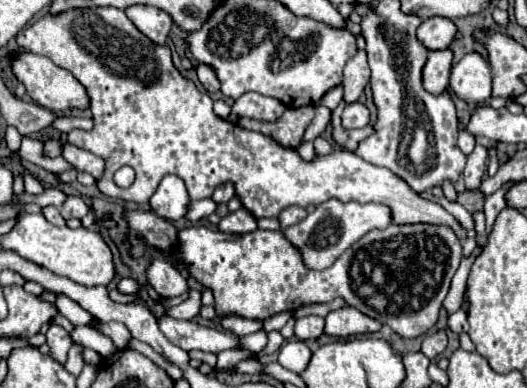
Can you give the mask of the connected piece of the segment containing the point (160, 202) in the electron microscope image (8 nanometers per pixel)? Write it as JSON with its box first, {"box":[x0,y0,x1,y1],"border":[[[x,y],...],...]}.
{"box":[150,175,190,221],"border":[[[166,175],[150,197],[152,211],[158,217],[168,221],[176,221],[184,217],[188,211],[188,203],[190,203],[190,197],[184,187],[184,181],[180,181],[180,177],[176,175]]]}

